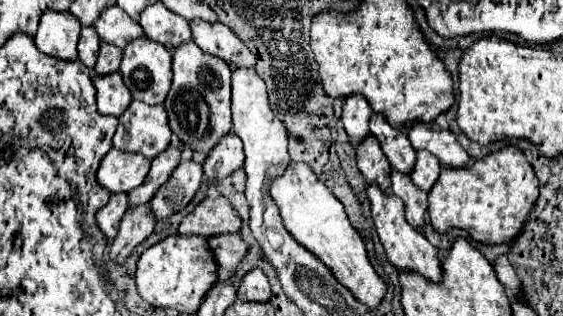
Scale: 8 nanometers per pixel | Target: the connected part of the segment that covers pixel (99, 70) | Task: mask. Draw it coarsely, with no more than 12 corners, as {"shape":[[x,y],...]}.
{"shape":[[101,44],[95,76],[119,70],[121,50],[113,44]]}

